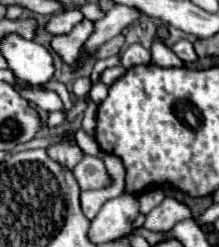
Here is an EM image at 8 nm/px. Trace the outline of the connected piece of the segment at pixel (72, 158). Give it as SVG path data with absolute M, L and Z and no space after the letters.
M64 131L62 139L56 141L56 143L50 143L50 145L46 147L46 151L48 151L48 155L50 155L54 161L62 163L62 165L68 167L68 169L74 169L76 163L80 163L80 159L84 157L84 153L82 153L82 149L78 147L78 143L76 143L72 131Z

